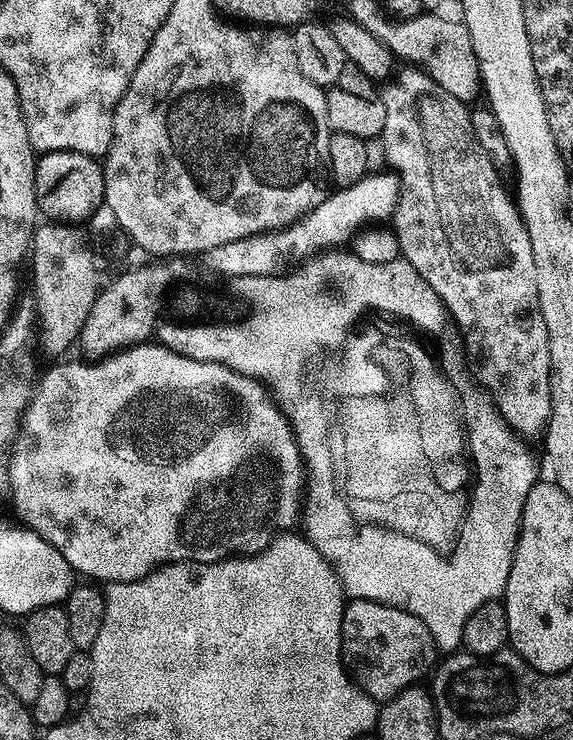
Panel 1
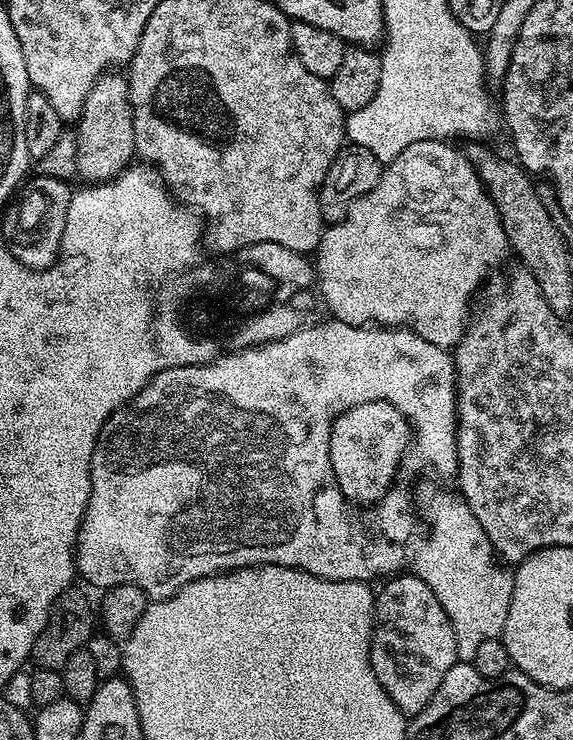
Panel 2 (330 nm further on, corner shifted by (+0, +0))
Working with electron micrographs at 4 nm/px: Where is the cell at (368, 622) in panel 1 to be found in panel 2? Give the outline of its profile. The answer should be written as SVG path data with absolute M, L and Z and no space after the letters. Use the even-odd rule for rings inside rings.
M396 574L374 604L374 627L370 662L382 690L405 717L417 716L434 698L434 690L446 678L446 670L458 663L456 635L442 602L434 598L434 590L415 574Z

